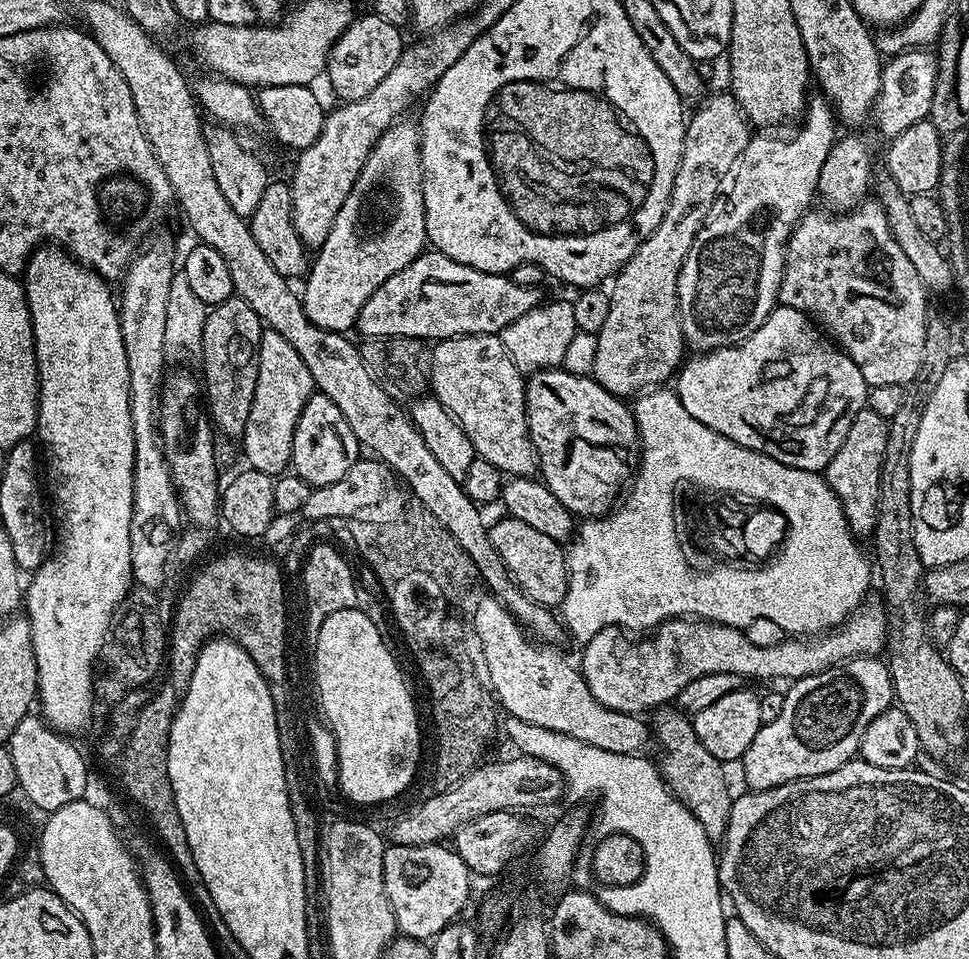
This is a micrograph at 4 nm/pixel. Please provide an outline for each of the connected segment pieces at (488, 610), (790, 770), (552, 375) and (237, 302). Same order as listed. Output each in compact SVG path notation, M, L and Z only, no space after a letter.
M485 594L472 608L470 625L479 640L479 655L482 659L484 658L482 668L486 673L487 683L490 685L499 707L507 715L522 718L522 722L534 722L534 726L542 726L546 730L558 730L558 734L578 738L578 742L586 742L586 746L598 746L598 750L610 750L610 754L635 756L645 751L644 747L647 746L648 740L650 744L649 725L645 721L643 724L640 721L643 719L639 715L610 710L598 703L594 694L590 694L590 686L586 686L581 669L573 661L572 665L559 652L559 647L533 639L523 624L512 616L510 609L505 606L503 601L491 594Z
M856 656L824 672L797 680L789 688L792 689L784 692L782 714L778 714L774 722L761 724L758 734L754 734L754 742L750 742L743 754L744 780L751 791L770 790L792 780L805 780L838 770L859 753L866 726L894 704L892 675L888 673L887 663L876 656Z
M552 367L533 372L527 377L524 385L524 399L528 401L528 437L532 439L532 445L536 448L536 459L538 461L538 472L542 477L542 482L554 494L554 498L558 498L558 502L562 502L562 506L566 506L566 510L570 510L573 517L589 518L605 516L611 512L618 498L616 495L620 491L625 491L626 485L633 479L634 473L637 471L640 463L640 425L637 417L627 408L625 401L621 397L615 396L607 392L598 381L593 380L591 375L581 374L578 372L566 372L563 367Z
M233 294L230 298L223 300L221 304L215 305L208 313L208 317L204 323L204 333L202 334L202 357L204 356L204 380L202 376L202 388L206 393L206 410L219 435L221 432L224 436L236 436L236 438L240 438L243 437L246 430L246 418L250 418L250 406L254 402L254 386L258 382L258 350L260 349L261 331L262 321L250 306L250 302L246 302L241 296Z

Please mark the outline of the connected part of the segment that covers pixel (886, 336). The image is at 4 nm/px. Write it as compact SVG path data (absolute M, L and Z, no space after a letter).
M866 198L857 208L839 214L831 210L823 211L809 210L805 212L793 228L788 243L784 245L784 273L780 283L779 303L783 307L806 313L809 320L819 325L839 347L844 349L847 356L854 362L854 366L858 366L858 370L862 370L862 378L868 383L869 388L894 386L895 384L906 385L914 378L918 366L921 365L922 350L926 339L927 318L930 313L930 307L928 307L929 293L925 292L924 283L918 278L918 270L914 270L914 266L910 266L910 258L906 258L906 254L902 254L902 246L898 246L898 242L886 222L884 207L880 205L879 200Z

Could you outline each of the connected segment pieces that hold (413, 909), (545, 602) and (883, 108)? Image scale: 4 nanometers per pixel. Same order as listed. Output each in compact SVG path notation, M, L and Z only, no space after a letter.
M389 843L384 849L384 885L386 898L394 910L396 926L401 937L431 941L457 919L468 904L468 891L473 877L462 858L443 843L400 845Z
M507 514L501 517L496 525L489 527L488 534L508 574L521 592L542 607L555 609L560 606L568 590L567 558L561 541L541 534L526 522L518 522L518 518Z
M905 50L897 52L883 65L882 86L876 99L874 124L880 127L885 138L910 130L914 122L929 119L933 102L938 98L936 92L936 60L928 50Z

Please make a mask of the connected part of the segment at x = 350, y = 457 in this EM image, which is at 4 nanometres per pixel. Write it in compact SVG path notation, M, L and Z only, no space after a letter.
M319 394L312 395L306 402L294 430L291 471L301 476L312 488L324 487L328 483L341 480L346 470L354 468L361 456L362 449L358 438L354 438L350 422L342 418L342 410L338 410L338 406L330 402L330 398Z

